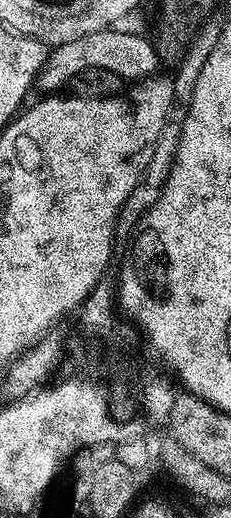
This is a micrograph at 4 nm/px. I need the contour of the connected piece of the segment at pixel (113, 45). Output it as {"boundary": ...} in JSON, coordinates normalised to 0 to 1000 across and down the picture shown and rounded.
{"boundary":[[[472,52],[442,60],[403,60],[398,66],[372,66],[312,81],[229,91],[203,102],[195,124],[165,137],[160,168],[173,166],[190,178],[255,176],[251,170],[277,170],[329,143],[403,129],[485,135],[545,158],[589,158],[662,145],[693,127],[662,79],[645,71],[615,73],[580,62],[537,62],[519,56]]]}

